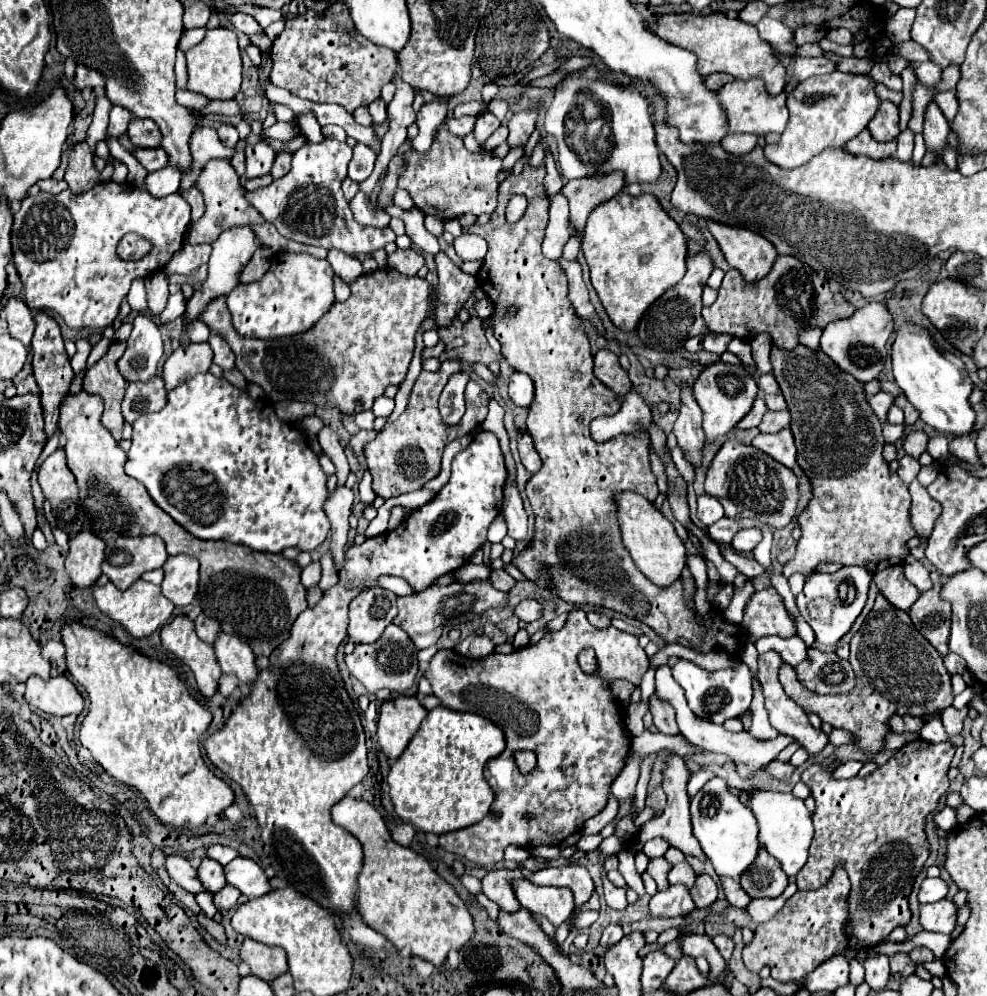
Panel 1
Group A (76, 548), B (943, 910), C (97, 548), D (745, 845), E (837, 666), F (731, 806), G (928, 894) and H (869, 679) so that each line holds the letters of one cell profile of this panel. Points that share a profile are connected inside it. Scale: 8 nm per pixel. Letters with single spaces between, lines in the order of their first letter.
A C
B
D F
E
G
H

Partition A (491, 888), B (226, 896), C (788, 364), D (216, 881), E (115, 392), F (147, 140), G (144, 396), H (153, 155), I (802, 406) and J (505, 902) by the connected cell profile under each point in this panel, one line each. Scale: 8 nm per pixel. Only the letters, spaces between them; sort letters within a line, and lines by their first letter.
A J
B
C I
D
E
F
G
H

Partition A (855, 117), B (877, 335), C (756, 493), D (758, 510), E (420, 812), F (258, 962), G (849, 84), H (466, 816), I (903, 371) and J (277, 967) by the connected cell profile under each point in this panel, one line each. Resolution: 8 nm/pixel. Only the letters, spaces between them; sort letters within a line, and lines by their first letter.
A G
B
C D
E H
F J
I

